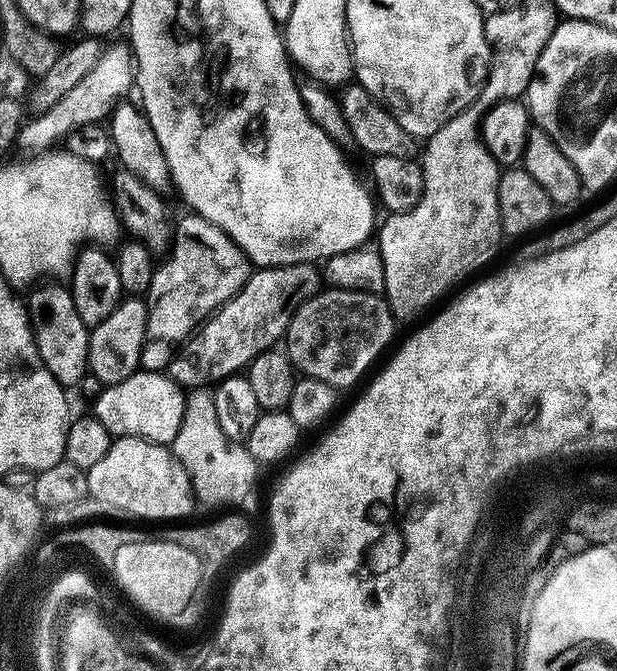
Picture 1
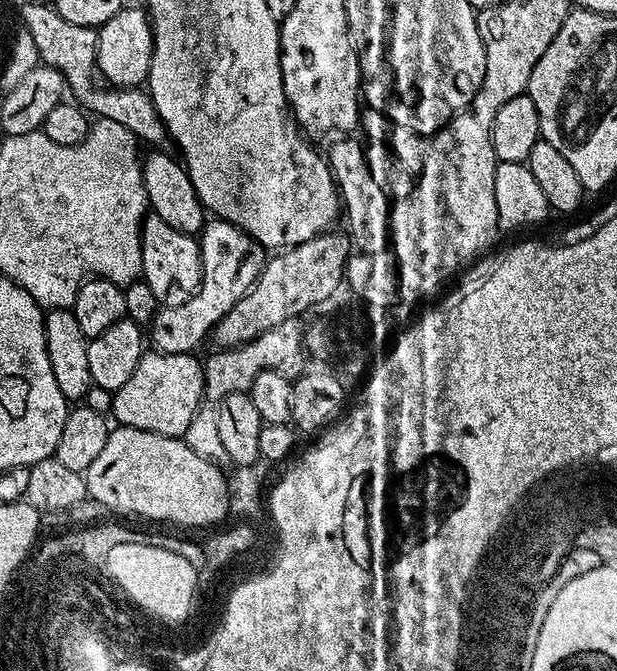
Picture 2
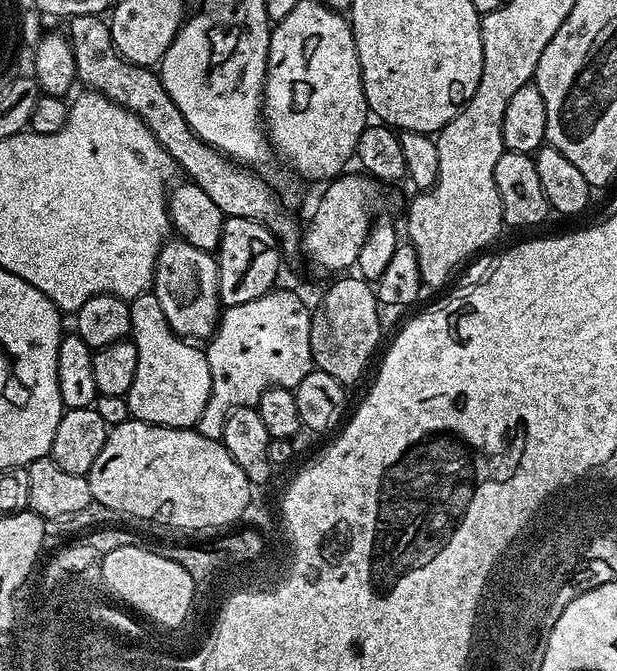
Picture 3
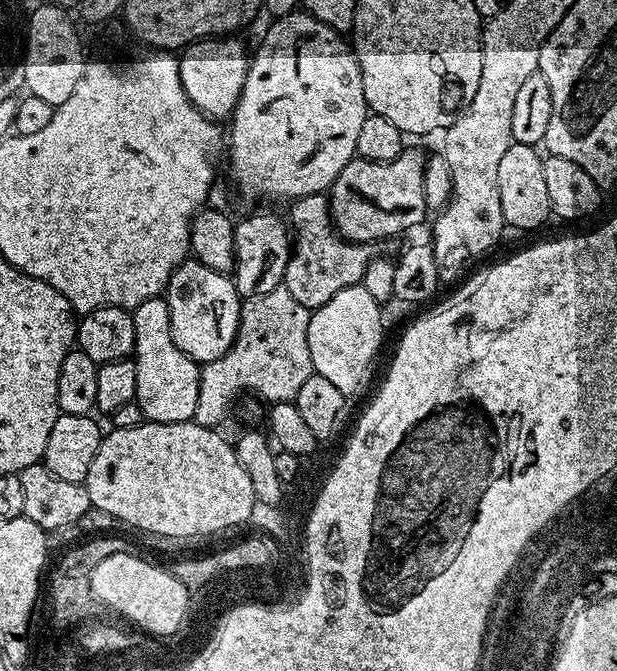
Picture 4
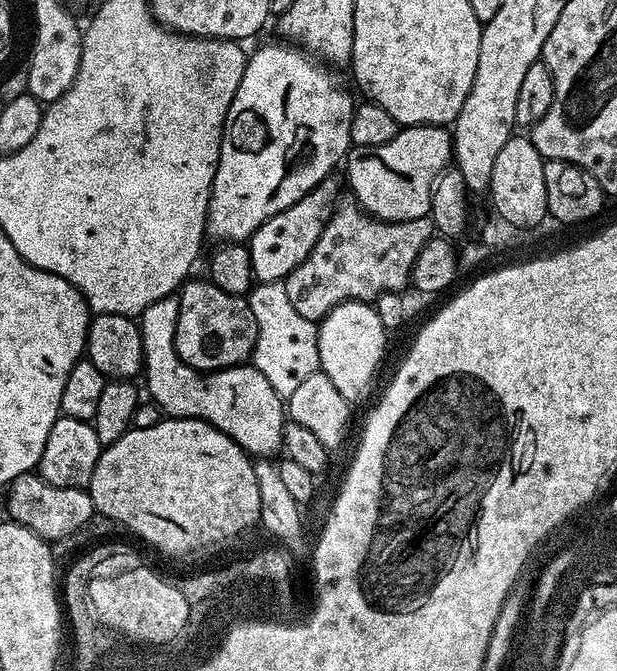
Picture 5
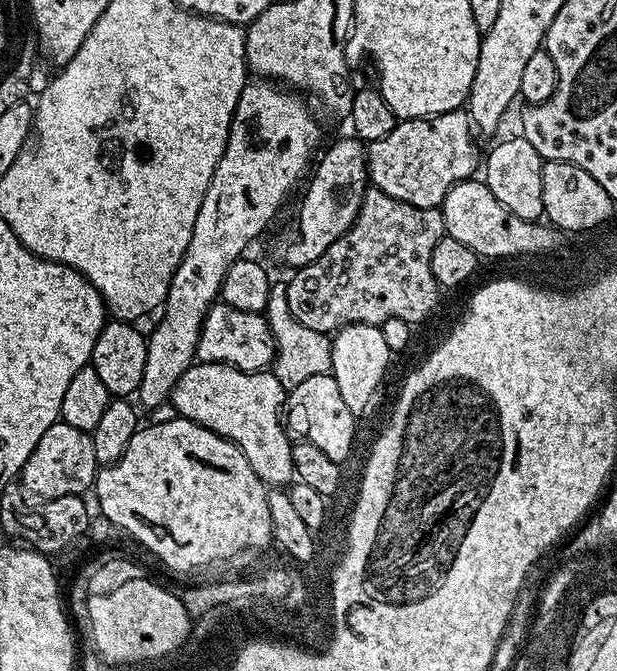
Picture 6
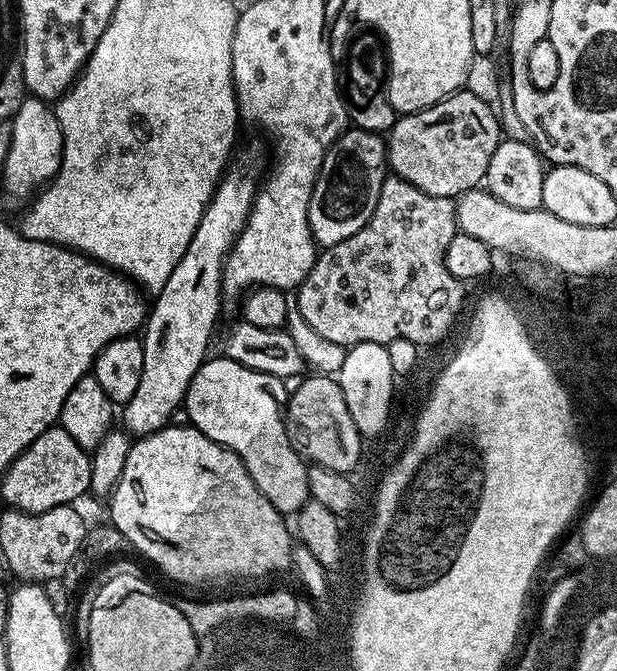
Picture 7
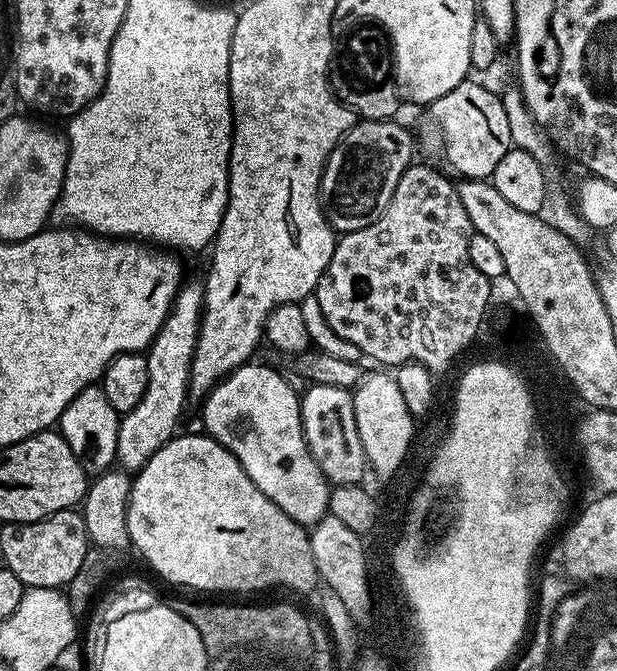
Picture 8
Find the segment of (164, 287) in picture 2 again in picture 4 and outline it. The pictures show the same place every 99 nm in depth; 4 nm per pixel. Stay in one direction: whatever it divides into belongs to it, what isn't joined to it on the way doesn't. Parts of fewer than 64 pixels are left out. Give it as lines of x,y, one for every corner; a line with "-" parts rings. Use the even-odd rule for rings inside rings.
194,258
183,260
174,270
166,289
166,299
170,306
170,334
174,338
174,346
182,350
198,365
206,365
222,358
226,350
234,342
240,332
240,305
242,297
236,289
235,279
231,275
210,270
210,266
202,266

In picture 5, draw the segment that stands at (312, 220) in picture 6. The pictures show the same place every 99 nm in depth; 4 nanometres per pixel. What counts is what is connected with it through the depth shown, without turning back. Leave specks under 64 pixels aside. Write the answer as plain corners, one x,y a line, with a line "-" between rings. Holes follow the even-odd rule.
336,178
323,180
314,190
310,190
294,206
282,210
282,214
274,214
258,230
254,230
251,240
247,241
250,254
250,266
253,277
259,283
283,280
293,272
302,261
314,250
322,230
328,225
328,219
332,217
332,210
338,203
338,197
342,192
342,184

